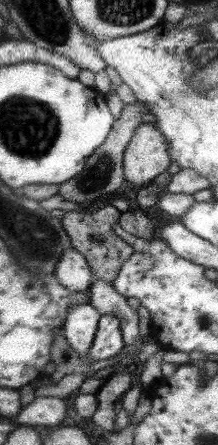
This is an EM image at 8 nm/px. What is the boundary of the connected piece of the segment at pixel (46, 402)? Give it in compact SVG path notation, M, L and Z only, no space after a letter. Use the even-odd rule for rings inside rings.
M34 398L17 414L19 424L25 426L57 426L63 418L67 404L61 398Z

